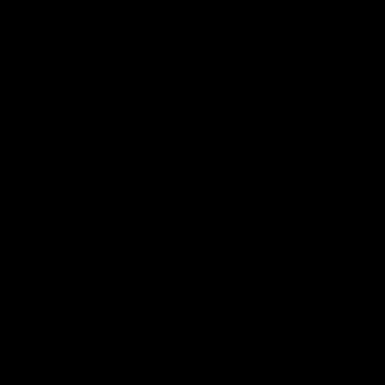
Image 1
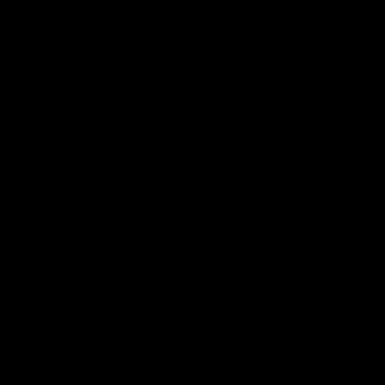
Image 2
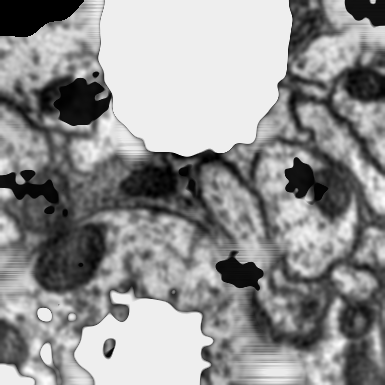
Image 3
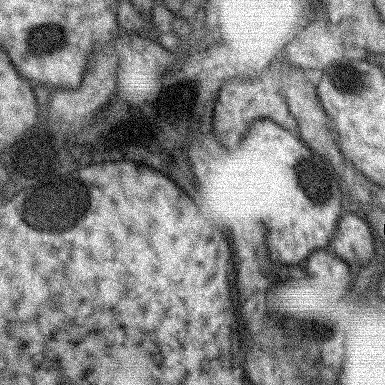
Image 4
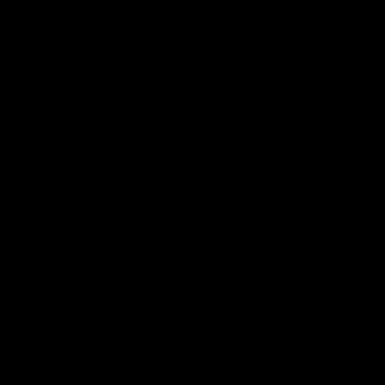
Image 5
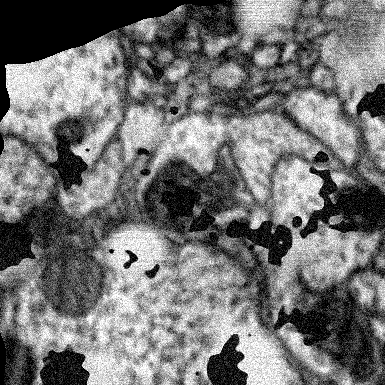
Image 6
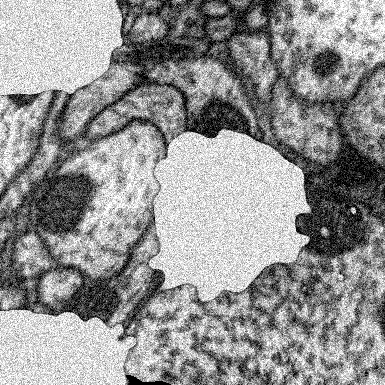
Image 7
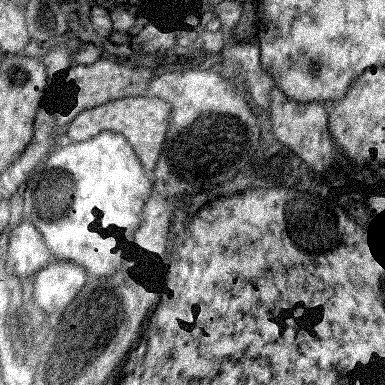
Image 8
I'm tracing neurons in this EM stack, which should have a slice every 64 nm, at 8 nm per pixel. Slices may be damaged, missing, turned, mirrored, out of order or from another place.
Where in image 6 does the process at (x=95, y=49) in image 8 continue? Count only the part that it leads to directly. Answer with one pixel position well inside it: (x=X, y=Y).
(x=322, y=77)

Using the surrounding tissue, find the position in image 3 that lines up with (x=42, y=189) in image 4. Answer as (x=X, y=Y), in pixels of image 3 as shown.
(x=54, y=245)

